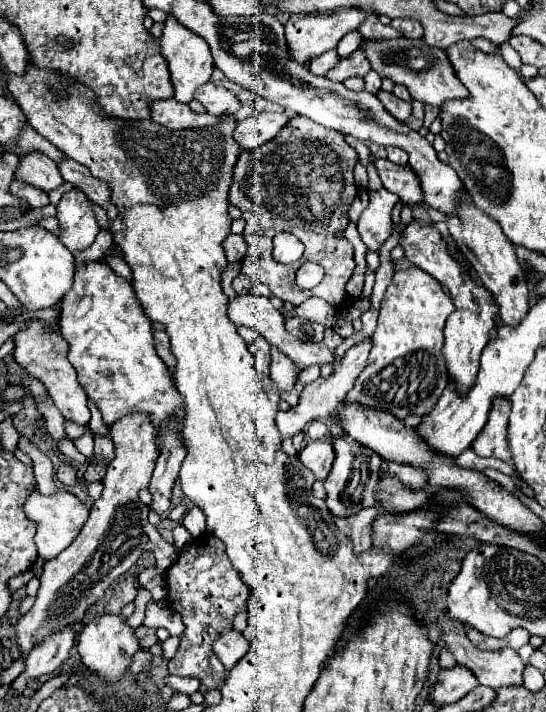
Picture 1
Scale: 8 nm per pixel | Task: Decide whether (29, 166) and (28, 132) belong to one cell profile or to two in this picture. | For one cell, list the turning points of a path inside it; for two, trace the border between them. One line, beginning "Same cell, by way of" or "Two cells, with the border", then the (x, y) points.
Two cells, with the border (20, 155), (29, 153), (31, 151), (38, 151), (42, 154), (45, 154), (50, 160), (53, 160), (58, 165)

